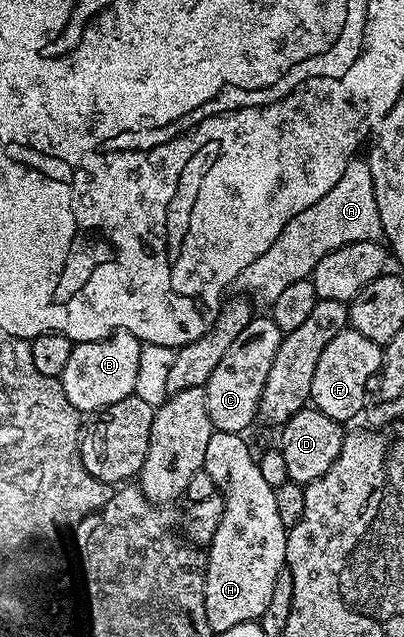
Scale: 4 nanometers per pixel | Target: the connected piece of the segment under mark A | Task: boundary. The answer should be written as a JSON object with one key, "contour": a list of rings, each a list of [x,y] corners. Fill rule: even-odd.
{"contour":[[[355,157],[348,161],[340,181],[336,181],[336,185],[332,185],[332,189],[328,189],[328,193],[324,193],[316,205],[308,205],[304,213],[296,213],[296,217],[284,225],[280,237],[272,241],[268,253],[260,253],[260,257],[256,257],[256,261],[252,261],[252,265],[240,273],[237,290],[248,293],[255,304],[272,304],[285,287],[292,285],[292,281],[311,278],[320,257],[332,253],[332,249],[360,241],[377,243],[382,238],[382,222],[380,209],[376,209],[372,169],[365,158]]]}

